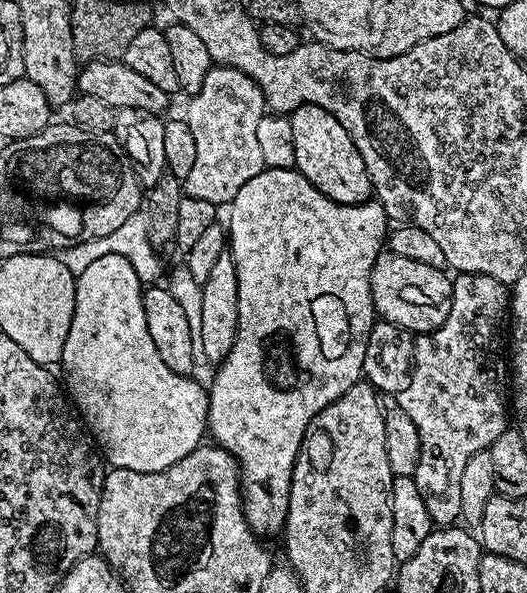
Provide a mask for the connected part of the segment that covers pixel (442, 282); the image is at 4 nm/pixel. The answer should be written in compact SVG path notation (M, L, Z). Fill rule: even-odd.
M389 250L379 252L371 270L371 296L375 314L382 322L407 331L435 331L449 317L452 276L441 267L425 265Z

